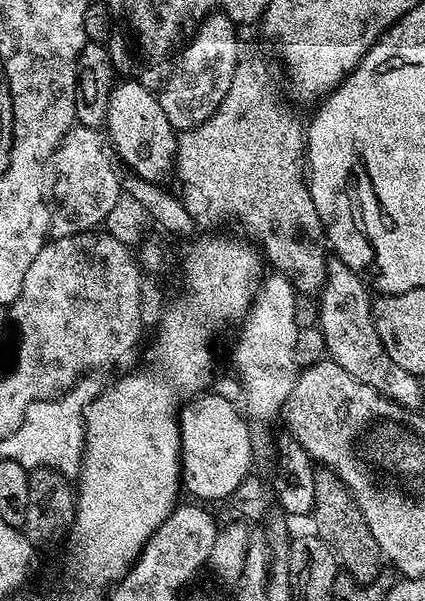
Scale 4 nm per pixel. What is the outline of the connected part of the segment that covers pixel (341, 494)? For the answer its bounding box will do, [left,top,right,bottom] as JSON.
[310,467,382,584]

